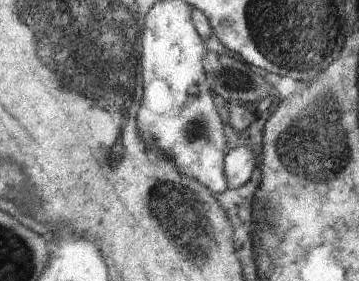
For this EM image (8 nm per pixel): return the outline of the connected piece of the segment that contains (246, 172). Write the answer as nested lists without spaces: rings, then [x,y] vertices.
[[[247,147],[229,150],[224,162],[227,189],[238,189],[248,183],[254,171],[255,155]]]

